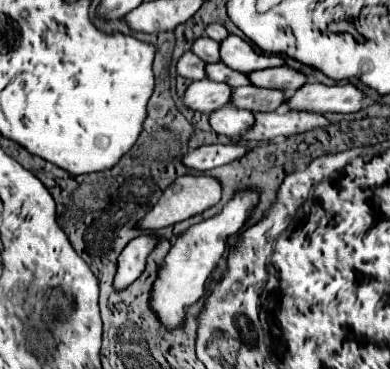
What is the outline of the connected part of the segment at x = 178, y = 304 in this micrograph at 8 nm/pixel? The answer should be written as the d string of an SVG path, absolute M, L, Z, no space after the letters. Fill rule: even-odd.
M241 189L233 195L233 199L213 217L191 225L183 235L177 237L173 247L163 259L163 265L157 271L155 285L151 289L151 311L155 311L163 329L173 331L181 329L185 323L187 307L195 305L199 299L207 295L207 281L217 267L221 255L225 253L225 243L231 233L239 233L249 221L251 213L259 203L259 191Z

